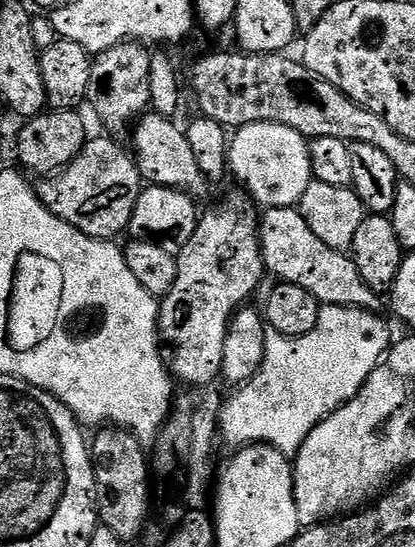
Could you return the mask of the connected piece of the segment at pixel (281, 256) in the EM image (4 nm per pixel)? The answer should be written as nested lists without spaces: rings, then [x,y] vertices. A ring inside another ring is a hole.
[[[299,208],[267,210],[260,221],[260,246],[264,256],[264,268],[271,276],[272,273],[276,276],[277,282],[302,287],[310,291],[310,295],[317,297],[324,305],[346,305],[350,309],[379,310],[381,294],[366,287],[362,275],[358,275],[358,267],[347,252],[326,247],[326,243],[322,243],[322,239],[318,239],[318,235],[314,235],[314,231],[306,227],[306,219],[302,219]]]

